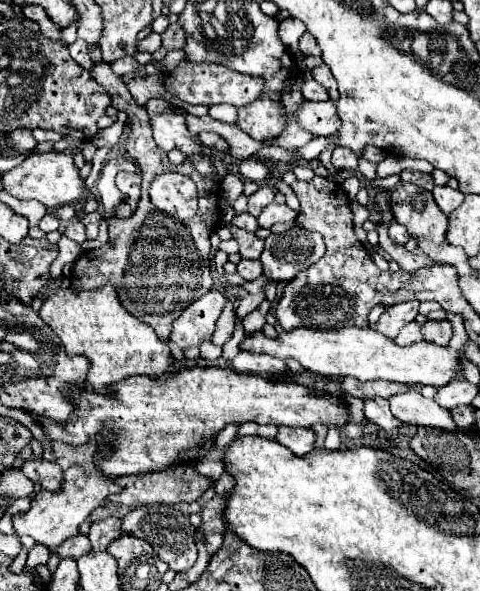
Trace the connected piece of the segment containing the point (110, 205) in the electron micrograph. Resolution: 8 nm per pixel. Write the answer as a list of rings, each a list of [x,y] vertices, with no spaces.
[[[114,157],[114,159],[104,163],[104,167],[100,171],[98,185],[96,185],[98,191],[100,191],[100,201],[104,205],[104,213],[102,213],[104,219],[116,217],[116,209],[124,201],[124,193],[120,193],[120,189],[114,185],[114,177],[116,177],[118,171],[134,173],[136,165],[126,157]]]

